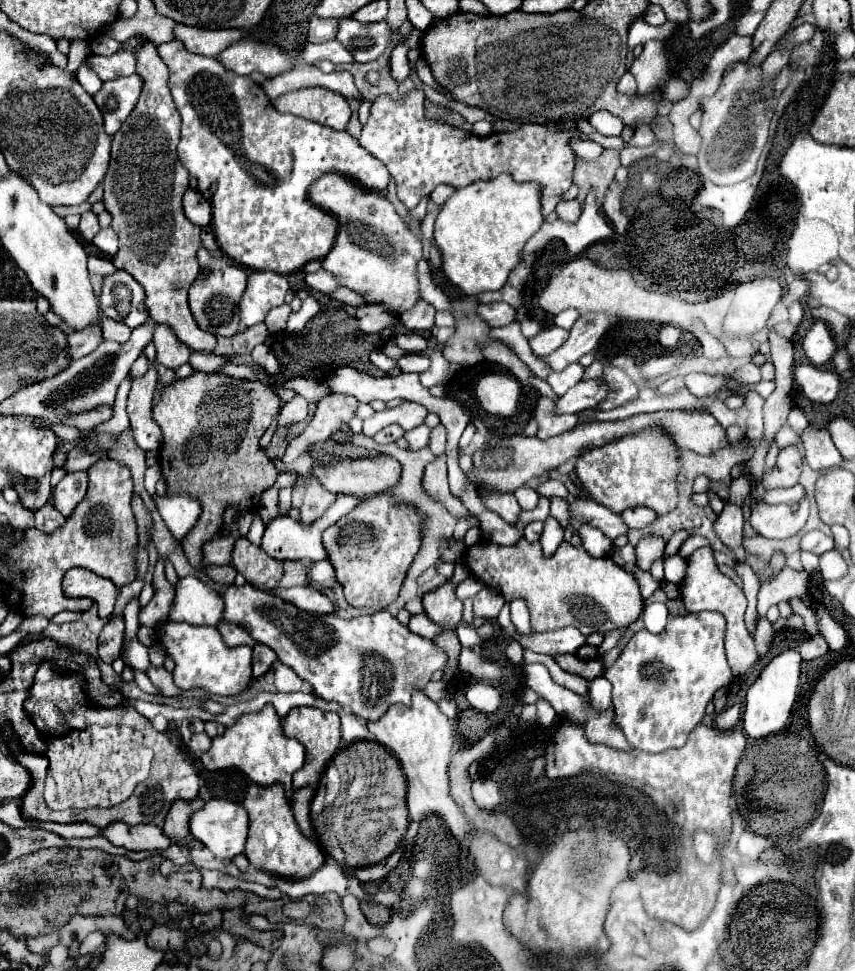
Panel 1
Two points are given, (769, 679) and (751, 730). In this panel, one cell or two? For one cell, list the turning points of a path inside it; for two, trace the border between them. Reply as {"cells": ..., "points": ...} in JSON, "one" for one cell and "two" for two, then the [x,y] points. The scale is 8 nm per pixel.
{"cells":"one","points":[[756,728]]}

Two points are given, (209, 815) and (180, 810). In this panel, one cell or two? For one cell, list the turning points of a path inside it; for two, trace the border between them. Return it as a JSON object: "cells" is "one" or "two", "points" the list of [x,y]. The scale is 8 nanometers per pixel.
{"cells":"two","points":[[204,803],[204,807],[200,808],[200,811],[193,813],[190,820],[191,835],[197,841],[200,841],[204,848]]}

